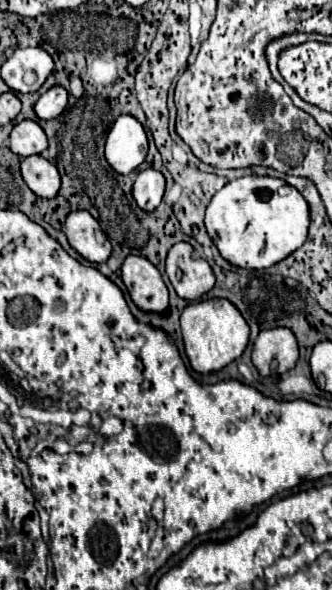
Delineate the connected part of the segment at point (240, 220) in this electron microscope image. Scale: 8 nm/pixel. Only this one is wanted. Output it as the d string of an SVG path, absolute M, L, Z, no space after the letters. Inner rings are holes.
M240 177L226 183L210 201L206 209L206 231L220 255L244 269L266 269L286 259L304 245L308 235L308 203L304 197L272 177Z

